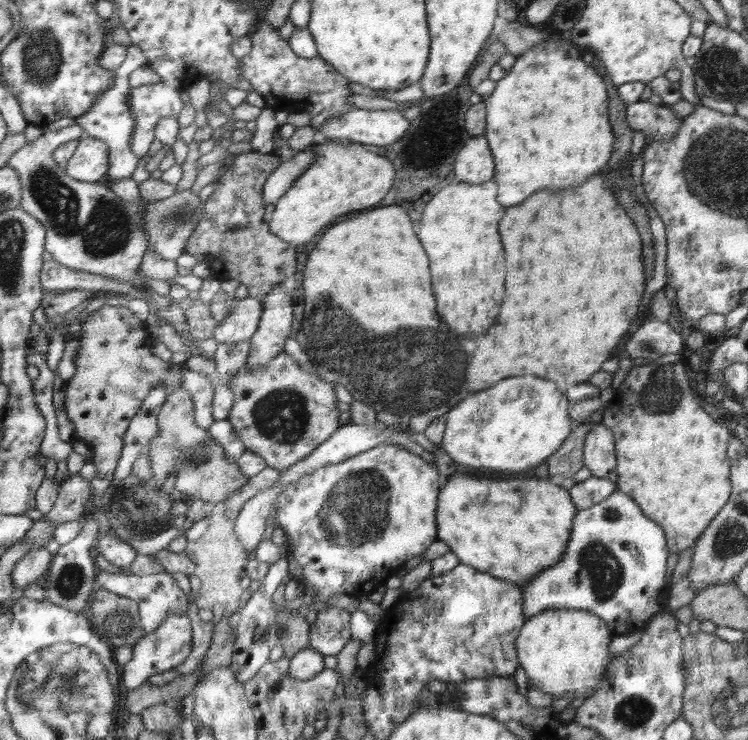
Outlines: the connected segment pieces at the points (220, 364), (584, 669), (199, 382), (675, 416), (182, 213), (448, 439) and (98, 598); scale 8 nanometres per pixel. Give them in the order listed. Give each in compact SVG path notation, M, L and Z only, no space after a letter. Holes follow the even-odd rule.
M249 341L240 344L219 344L213 361L216 363L214 377L229 386L229 380L235 377L237 370L246 365L250 351Z
M551 609L528 617L527 622L523 624L518 636L518 659L520 667L526 671L529 687L534 683L539 691L550 693L554 701L568 696L569 693L587 699L605 681L604 670L606 664L610 664L608 644L610 644L610 630L607 622L599 616L589 610Z
M182 363L182 369L179 370L179 378L183 380L181 384L190 394L194 403L194 422L196 426L200 428L208 428L215 420L212 416L212 399L214 396L214 387L213 381L208 377L206 373L197 372L194 370L189 370L187 366L184 366L185 363Z
M681 361L664 365L655 362L633 365L616 392L610 412L600 418L615 437L615 451L618 453L616 490L635 500L640 510L664 529L670 554L694 547L708 524L715 520L716 514L731 498L730 459L726 456L726 446L730 446L732 438L730 430L714 422L700 404L694 402L686 366L682 366Z
M191 190L176 193L167 199L157 202L151 201L151 204L147 204L146 211L144 211L144 230L148 234L148 248L158 252L166 260L177 262L179 257L185 253L185 246L192 232L196 230L200 220L206 216L204 207L198 209L200 204L198 194L192 193Z
M508 378L500 380L496 388L488 388L484 392L468 396L464 404L455 406L456 412L446 415L445 431L439 448L446 450L452 460L460 465L468 464L474 468L490 468L492 470L510 470L520 472L524 468L536 466L548 456L554 454L572 430L570 417L568 416L568 400L562 392L556 390L556 384L552 380L544 378ZM520 396L526 396L526 402L518 402Z
M100 588L91 596L88 613L95 633L112 648L136 646L146 636L140 603L133 598Z

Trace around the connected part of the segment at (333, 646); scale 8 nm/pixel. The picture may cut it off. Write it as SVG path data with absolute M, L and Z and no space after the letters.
M328 606L317 613L314 623L309 625L309 648L314 648L324 656L338 655L351 638L350 614L338 607Z

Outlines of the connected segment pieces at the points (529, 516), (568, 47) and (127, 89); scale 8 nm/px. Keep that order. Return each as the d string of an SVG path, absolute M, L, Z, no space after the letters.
M458 472L450 475L444 483L444 490L438 496L436 508L436 524L438 538L448 544L450 550L459 558L462 564L490 573L500 580L512 581L523 587L531 581L534 575L558 563L567 550L571 538L571 528L578 514L578 507L572 500L571 494L558 484L558 480L530 478L530 480L508 480L504 492L504 500L488 500L490 498L490 480L472 478Z
M550 33L550 40L539 42L532 48L529 48L525 53L516 57L515 63L512 68L506 73L504 78L496 81L496 87L492 94L486 99L485 107L487 110L487 121L485 126L485 134L488 144L491 147L491 152L494 154L495 159L495 174L494 179L498 190L498 202L504 206L516 206L520 202L524 202L530 194L546 188L546 190L566 190L566 188L576 188L582 182L586 182L588 176L596 174L598 170L604 168L604 164L609 162L610 154L614 148L614 136L612 136L612 128L608 122L608 94L606 94L606 86L602 76L588 66L582 58L580 58L580 50L570 42L566 36L560 34Z
M130 45L128 47L128 58L124 60L124 64L115 70L116 82L112 85L110 90L103 92L94 103L92 110L89 110L81 117L77 117L77 124L83 126L87 136L95 136L105 140L111 148L111 170L109 177L118 182L125 178L130 178L135 175L136 168L140 164L140 157L133 151L132 141L135 135L135 128L137 127L137 120L135 114L130 111L131 94L133 86L131 85L131 74L138 68L147 65L148 60L142 50L137 45Z

